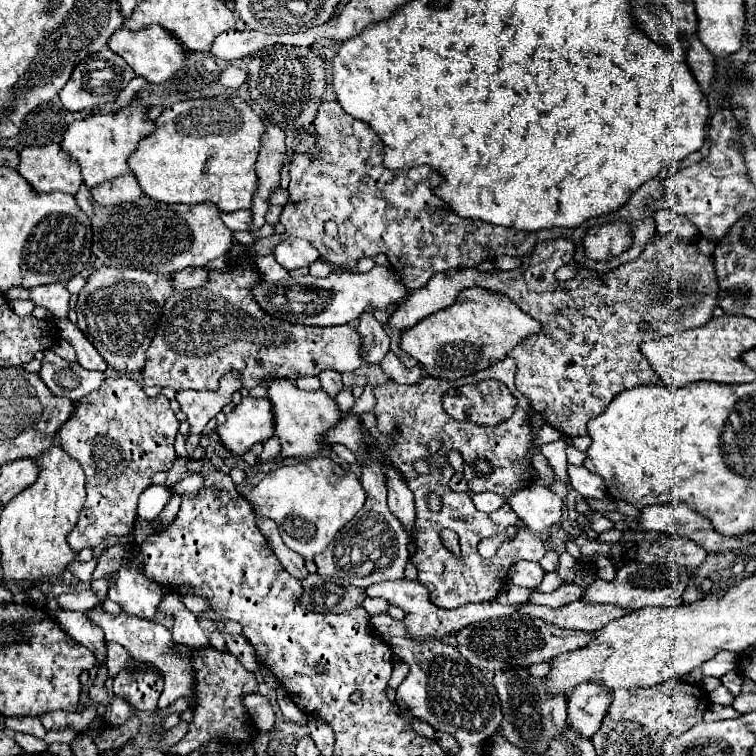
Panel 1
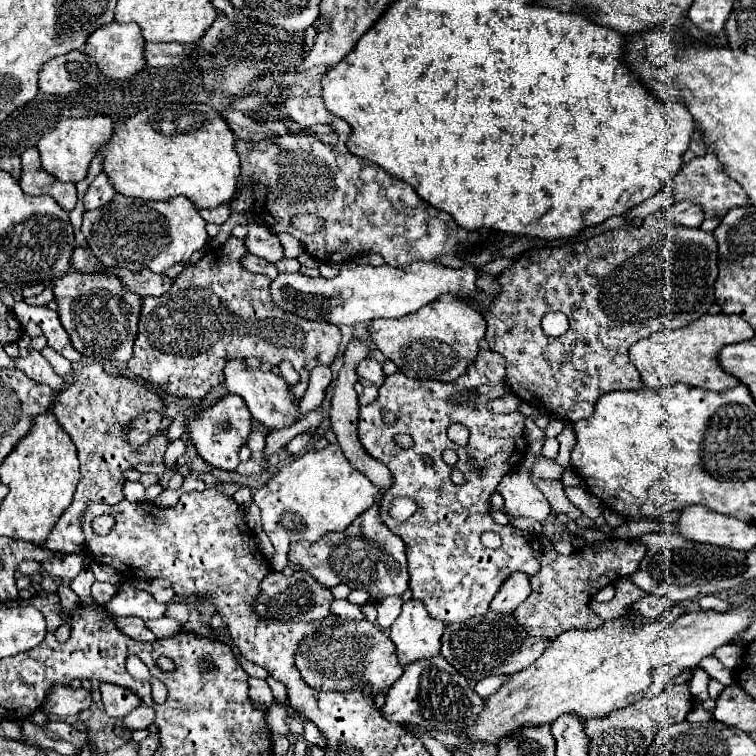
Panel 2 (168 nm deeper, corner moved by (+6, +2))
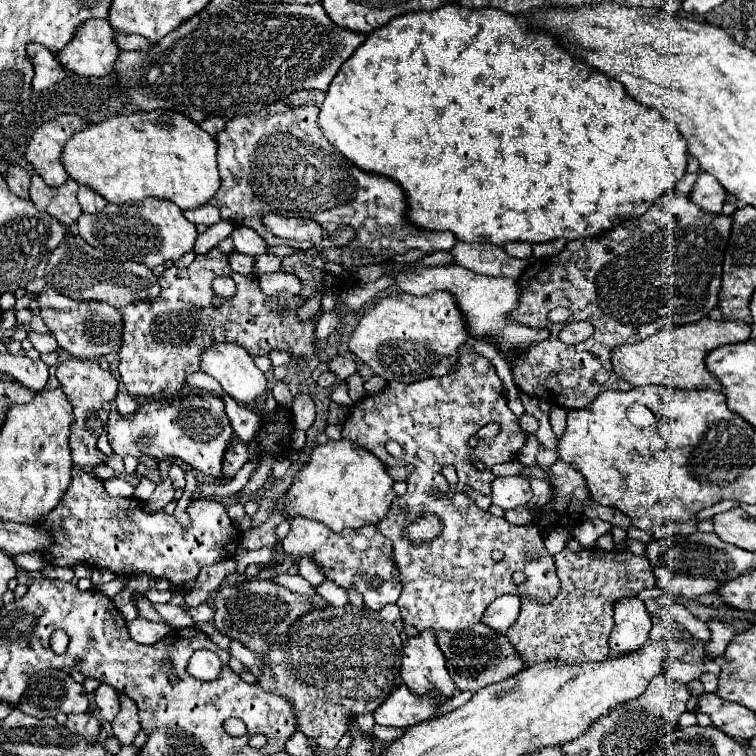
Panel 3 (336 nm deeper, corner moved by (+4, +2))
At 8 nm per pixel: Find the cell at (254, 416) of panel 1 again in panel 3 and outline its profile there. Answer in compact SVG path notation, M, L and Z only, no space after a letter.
M189 394L179 396L173 402L155 400L147 404L139 404L137 410L129 416L119 412L109 412L107 416L107 440L117 456L151 456L153 460L181 460L187 466L209 474L213 478L221 478L221 460L229 440L233 436L233 428L223 410L223 400L213 394Z

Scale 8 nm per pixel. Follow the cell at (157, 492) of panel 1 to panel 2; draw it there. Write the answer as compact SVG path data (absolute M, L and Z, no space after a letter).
M127 482L125 484L125 498L131 502L131 504L141 504L141 502L147 502L147 496L145 496L145 486L141 482Z

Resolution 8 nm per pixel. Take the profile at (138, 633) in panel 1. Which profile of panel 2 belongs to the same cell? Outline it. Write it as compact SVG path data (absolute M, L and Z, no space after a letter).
M117 616L117 618L113 618L113 622L115 622L117 630L123 632L125 636L129 636L129 638L135 638L139 642L151 642L151 640L155 640L155 634L145 626L143 620L139 620L135 616L125 616L125 618Z

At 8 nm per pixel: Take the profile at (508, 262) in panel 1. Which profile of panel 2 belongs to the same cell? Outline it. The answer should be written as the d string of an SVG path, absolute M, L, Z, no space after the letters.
M345 262L341 272L333 278L311 278L303 274L279 274L271 286L271 300L277 308L293 312L301 318L315 322L329 322L335 326L341 324L359 324L371 322L375 318L401 318L405 314L417 312L421 306L433 302L439 294L451 292L461 296L471 296L477 288L475 282L479 278L479 270L465 266L461 270L445 268L441 264L411 264L409 268L391 268L383 266L357 266L353 262Z

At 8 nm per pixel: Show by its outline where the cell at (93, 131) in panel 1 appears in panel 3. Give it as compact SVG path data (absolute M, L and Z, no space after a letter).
M57 116L45 124L41 124L31 140L27 142L27 150L25 150L25 158L27 162L37 170L37 174L45 180L47 186L61 186L65 184L65 180L69 180L65 168L61 168L61 148L65 144L65 140L85 128L87 122L81 116Z

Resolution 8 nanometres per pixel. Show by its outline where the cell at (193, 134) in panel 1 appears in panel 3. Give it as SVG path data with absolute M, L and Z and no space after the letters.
M157 110L147 114L135 112L127 116L115 116L103 122L89 124L85 130L75 132L65 142L61 152L61 162L71 180L95 190L107 202L125 204L129 200L137 202L151 196L151 198L169 200L177 204L181 210L189 210L207 204L217 192L217 188L221 186L215 156L217 156L215 140L205 130L201 130L197 124L193 124L187 116L181 116L179 112Z

